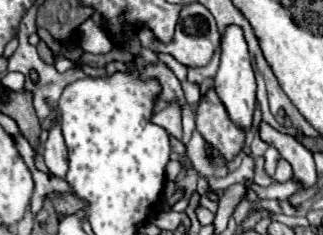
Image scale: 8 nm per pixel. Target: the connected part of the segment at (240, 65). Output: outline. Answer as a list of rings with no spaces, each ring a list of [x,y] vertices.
[[[230,24],[224,28],[222,40],[220,40],[220,52],[222,52],[222,56],[220,56],[218,72],[214,76],[214,88],[220,96],[220,100],[224,102],[230,118],[238,126],[248,130],[252,126],[252,114],[254,114],[254,102],[256,102],[256,80],[254,80],[250,54],[248,54],[248,44],[246,44],[244,32],[238,24]]]

